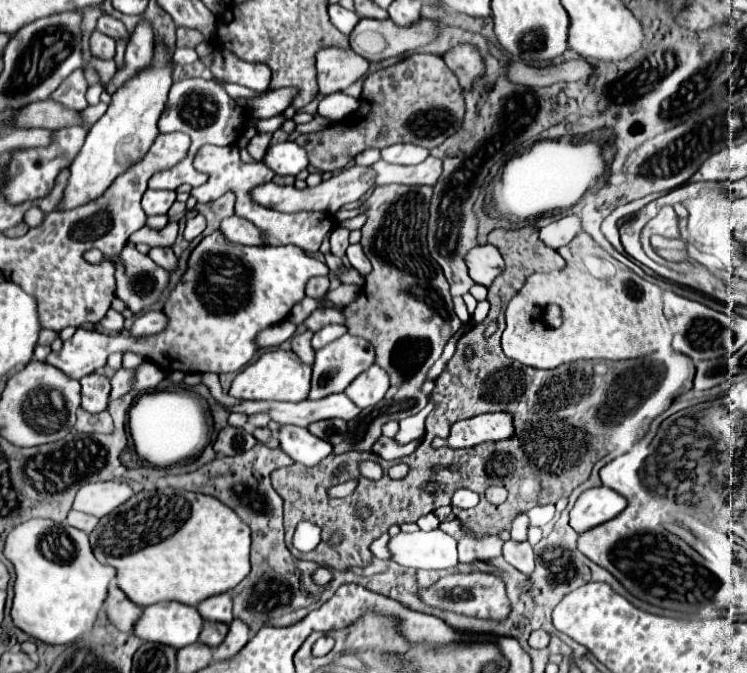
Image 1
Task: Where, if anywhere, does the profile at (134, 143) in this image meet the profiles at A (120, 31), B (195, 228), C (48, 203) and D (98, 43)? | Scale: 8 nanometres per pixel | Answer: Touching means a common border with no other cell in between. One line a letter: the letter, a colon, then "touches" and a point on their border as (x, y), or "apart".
A: apart
B: apart
C: touches (65, 188)
D: apart

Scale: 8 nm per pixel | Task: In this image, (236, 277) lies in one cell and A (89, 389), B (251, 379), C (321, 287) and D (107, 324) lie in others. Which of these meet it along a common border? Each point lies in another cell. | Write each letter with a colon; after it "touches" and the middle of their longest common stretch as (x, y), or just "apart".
A: touches (89, 374)
B: touches (242, 368)
C: touches (309, 279)
D: touches (106, 331)

